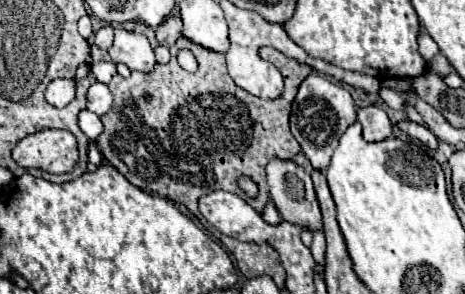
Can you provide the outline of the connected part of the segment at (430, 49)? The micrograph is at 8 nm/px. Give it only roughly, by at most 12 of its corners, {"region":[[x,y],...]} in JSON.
{"region":[[424,28],[418,32],[420,54],[430,62],[438,54],[436,42]]}

